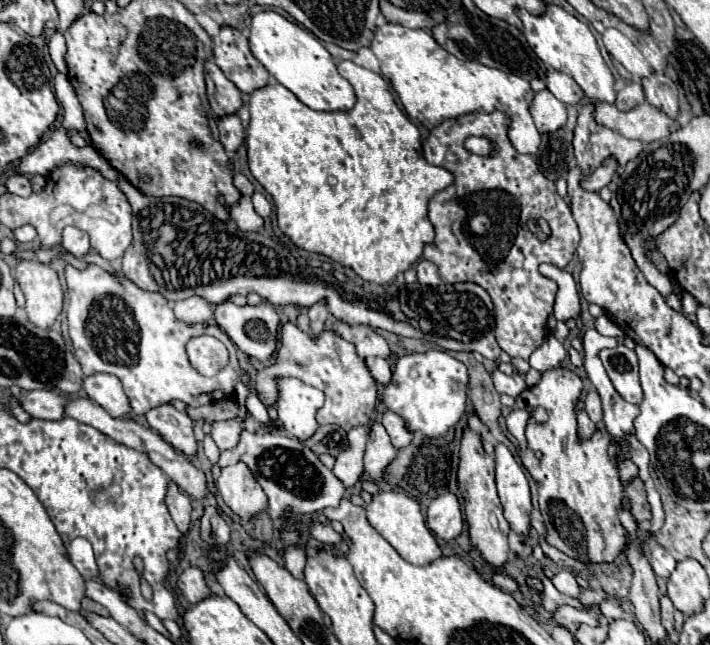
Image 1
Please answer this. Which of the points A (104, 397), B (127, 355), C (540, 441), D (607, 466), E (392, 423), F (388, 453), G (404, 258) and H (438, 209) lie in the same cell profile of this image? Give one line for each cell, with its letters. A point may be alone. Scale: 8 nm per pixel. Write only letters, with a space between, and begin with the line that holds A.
A
B
C D
E
F
G
H

